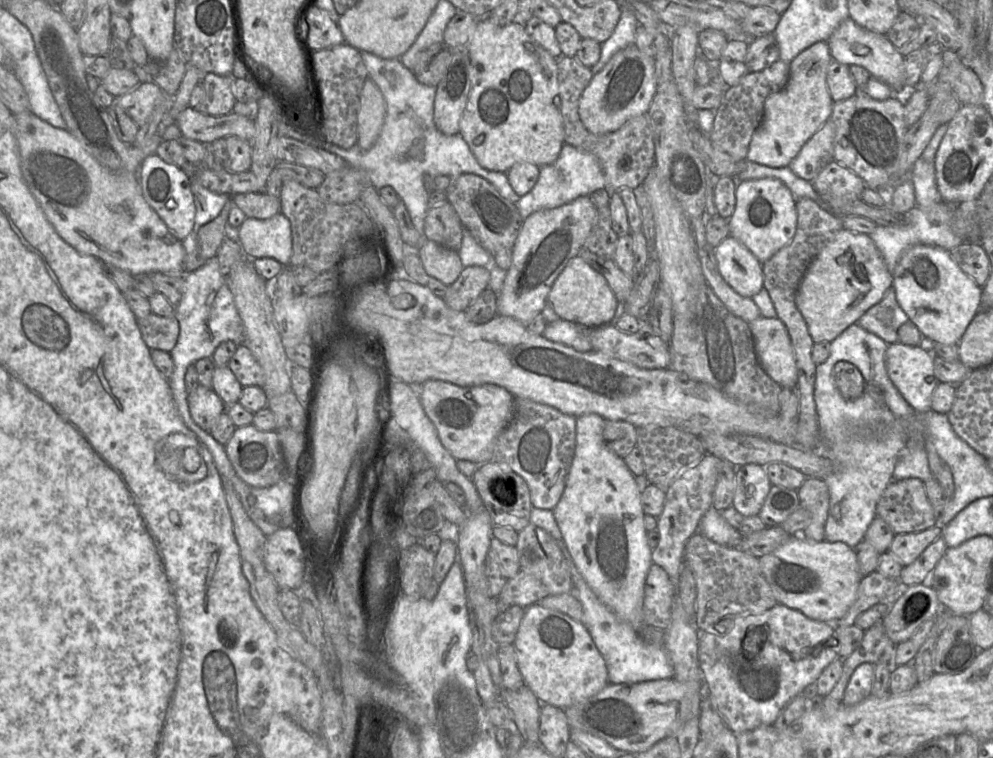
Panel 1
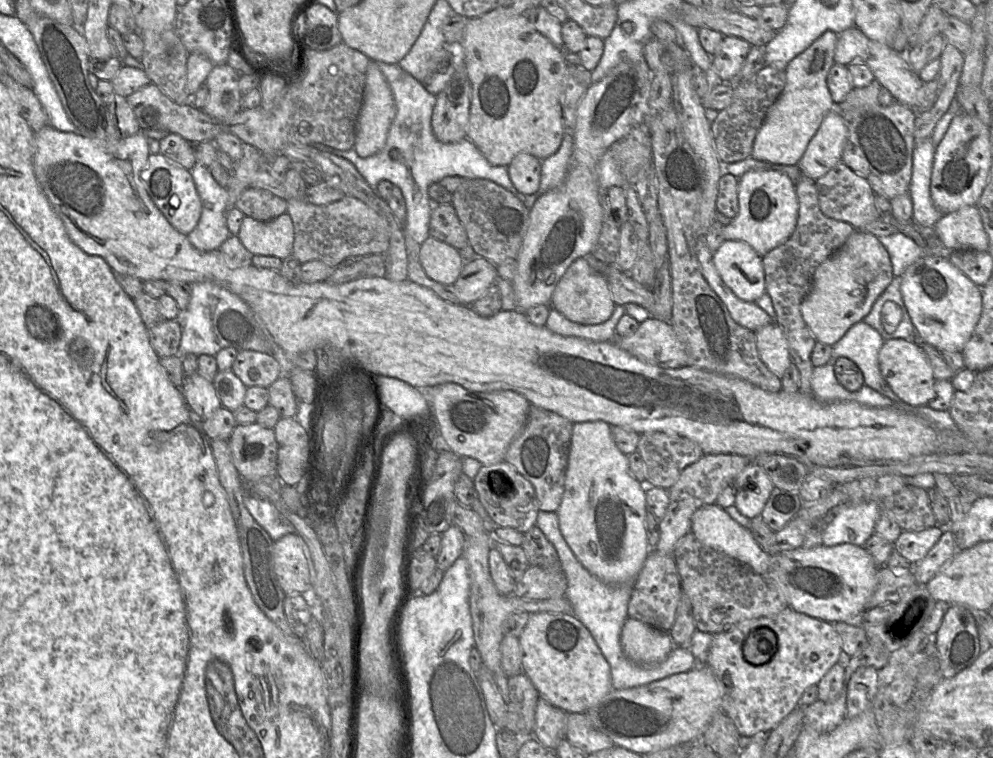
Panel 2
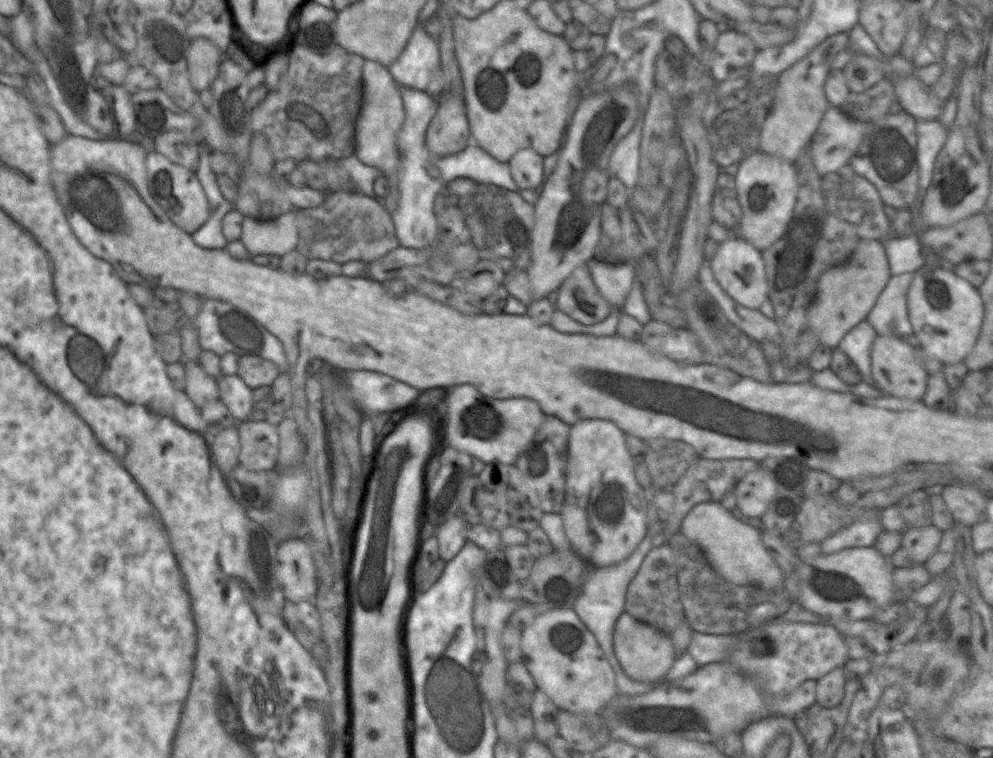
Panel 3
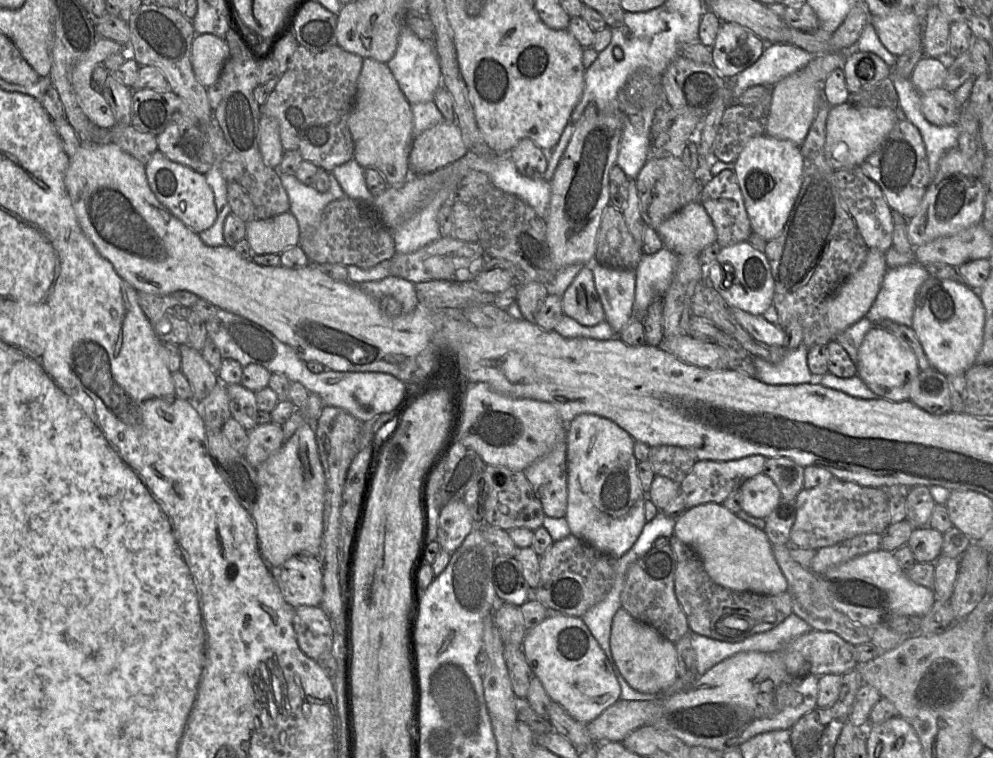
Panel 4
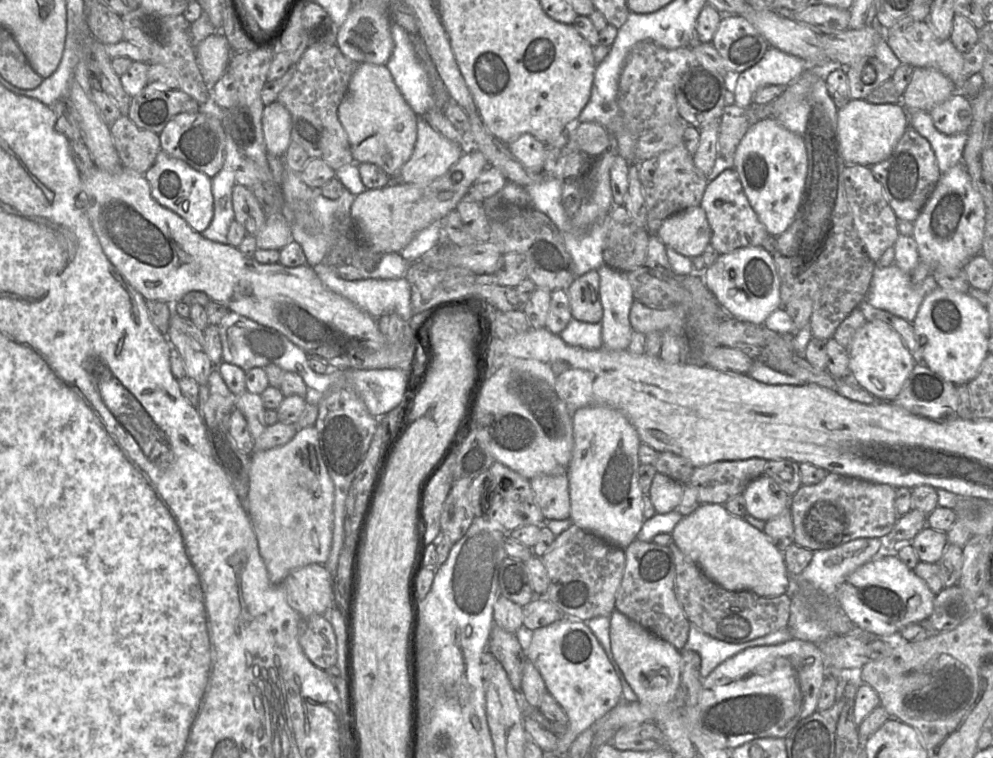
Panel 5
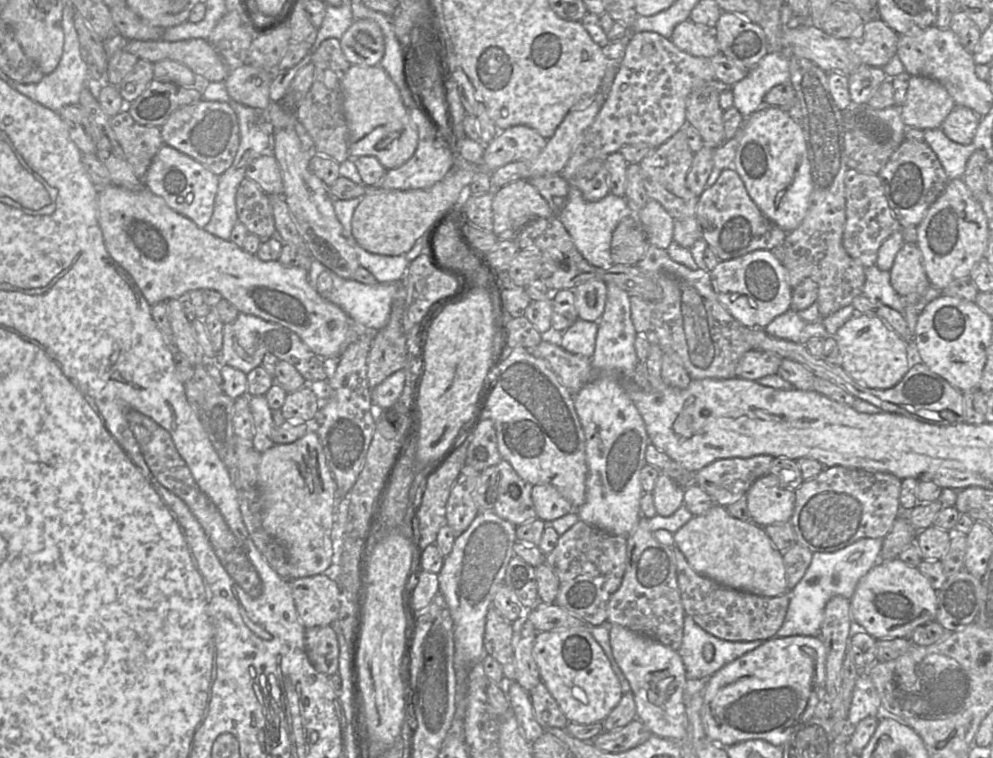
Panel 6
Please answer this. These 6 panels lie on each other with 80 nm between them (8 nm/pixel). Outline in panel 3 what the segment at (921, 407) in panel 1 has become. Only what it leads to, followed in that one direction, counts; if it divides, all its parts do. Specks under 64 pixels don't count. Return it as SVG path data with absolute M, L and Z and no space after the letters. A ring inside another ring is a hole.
M878 335L871 348L871 367L875 385L885 395L922 400L927 389L929 374L905 339Z

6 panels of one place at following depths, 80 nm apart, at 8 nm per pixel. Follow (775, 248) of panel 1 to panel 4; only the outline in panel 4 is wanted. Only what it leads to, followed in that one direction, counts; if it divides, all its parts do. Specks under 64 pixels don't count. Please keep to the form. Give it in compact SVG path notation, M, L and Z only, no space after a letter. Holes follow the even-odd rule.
M763 134L748 142L734 164L753 232L771 241L782 233L802 187L801 147ZM700 202L690 203L655 231L664 246L678 256L699 255L717 240L713 221Z

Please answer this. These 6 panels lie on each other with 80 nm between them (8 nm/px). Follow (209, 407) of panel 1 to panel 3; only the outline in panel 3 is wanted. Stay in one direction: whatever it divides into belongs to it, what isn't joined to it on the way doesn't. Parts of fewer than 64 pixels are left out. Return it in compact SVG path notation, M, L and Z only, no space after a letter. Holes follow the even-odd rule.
M183 362L185 370L185 393L198 408L219 398L217 379L208 375L198 362Z

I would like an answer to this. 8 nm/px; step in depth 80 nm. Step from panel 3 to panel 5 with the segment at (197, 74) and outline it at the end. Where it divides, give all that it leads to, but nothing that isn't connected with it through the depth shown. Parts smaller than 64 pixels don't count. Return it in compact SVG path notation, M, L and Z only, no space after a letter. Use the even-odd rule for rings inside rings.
M216 32L195 45L197 63L204 82L213 86L225 73L231 57L226 37Z

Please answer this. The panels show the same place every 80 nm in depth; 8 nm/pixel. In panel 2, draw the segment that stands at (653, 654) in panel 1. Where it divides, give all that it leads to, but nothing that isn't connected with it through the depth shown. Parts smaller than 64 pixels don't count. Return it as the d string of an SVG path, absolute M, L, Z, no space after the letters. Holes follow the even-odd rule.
M540 510L536 525L555 547L562 570L566 575L568 587L566 598L572 606L572 613L586 626L593 636L611 669L613 689L621 690L649 684L674 674L690 671L697 666L697 661L689 648L675 647L667 659L659 664L641 665L629 660L621 647L621 632L628 616L628 604L632 592L632 581L623 584L606 583L590 573L578 560L565 541L556 512Z

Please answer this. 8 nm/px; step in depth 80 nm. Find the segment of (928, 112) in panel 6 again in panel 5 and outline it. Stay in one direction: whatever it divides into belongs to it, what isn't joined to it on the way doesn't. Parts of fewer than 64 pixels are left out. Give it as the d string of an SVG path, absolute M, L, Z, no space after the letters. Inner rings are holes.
M916 67L902 96L901 104L907 111L929 112L956 92L949 77L932 67Z

